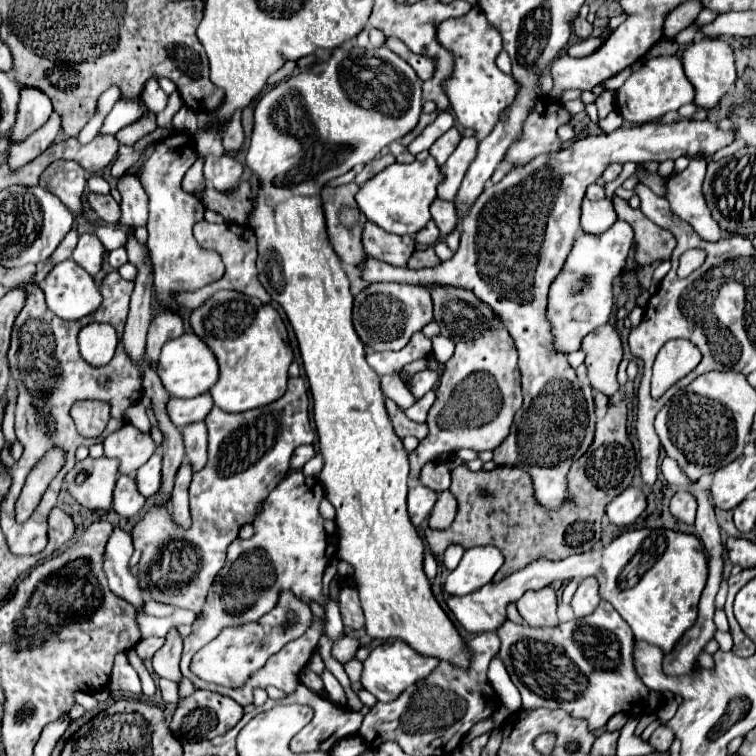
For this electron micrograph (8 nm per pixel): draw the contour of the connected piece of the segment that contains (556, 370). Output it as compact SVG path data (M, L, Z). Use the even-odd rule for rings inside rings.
M679 120L673 124L659 124L649 122L631 128L619 128L611 134L599 136L585 136L573 144L569 144L561 152L549 152L533 158L527 166L519 166L511 170L501 182L493 188L485 188L483 194L475 200L471 210L461 222L461 244L455 256L447 262L441 262L433 268L397 268L389 266L375 258L365 258L357 270L361 272L361 280L365 282L407 282L407 284L423 284L427 288L433 286L459 286L471 290L485 306L497 314L501 324L507 328L511 338L515 340L519 352L519 370L523 382L523 406L517 410L513 426L505 442L497 446L493 452L493 462L499 466L519 466L527 470L531 476L547 476L547 468L551 468L551 504L543 506L547 510L561 508L569 500L567 490L567 472L575 460L579 460L593 442L595 434L595 400L591 386L579 382L575 370L569 366L565 354L553 354L553 336L551 326L545 318L547 308L547 292L553 278L561 272L565 258L573 246L573 238L581 232L579 216L581 216L581 200L589 184L593 184L609 164L625 164L625 162L663 162L667 158L679 156L713 156L719 148L733 142L735 134L731 130L721 130L713 122L697 122L697 120ZM527 180L527 188L515 188Z

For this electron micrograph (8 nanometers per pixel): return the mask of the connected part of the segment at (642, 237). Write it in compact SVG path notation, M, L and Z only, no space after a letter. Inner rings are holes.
M616 196L612 199L619 220L625 220L635 230L635 246L637 246L637 262L639 266L651 264L655 260L669 260L675 248L675 238L669 230L659 228L655 222L645 218L641 210L633 210L628 201Z

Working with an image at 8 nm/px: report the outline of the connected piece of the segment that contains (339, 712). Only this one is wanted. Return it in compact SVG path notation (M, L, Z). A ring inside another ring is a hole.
M299 684L293 694L289 694L289 704L307 704L307 706L311 706L315 710L313 720L291 740L291 750L293 752L313 752L313 750L329 752L333 748L333 744L339 742L341 738L357 734L357 730L359 730L359 726L363 722L363 714L361 712L355 712L351 708L345 708L345 706L337 706L329 698L311 692L303 684Z

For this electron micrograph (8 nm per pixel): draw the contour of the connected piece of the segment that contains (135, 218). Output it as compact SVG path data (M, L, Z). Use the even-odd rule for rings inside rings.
M125 174L119 184L121 192L121 226L137 228L147 224L147 194L135 174Z

